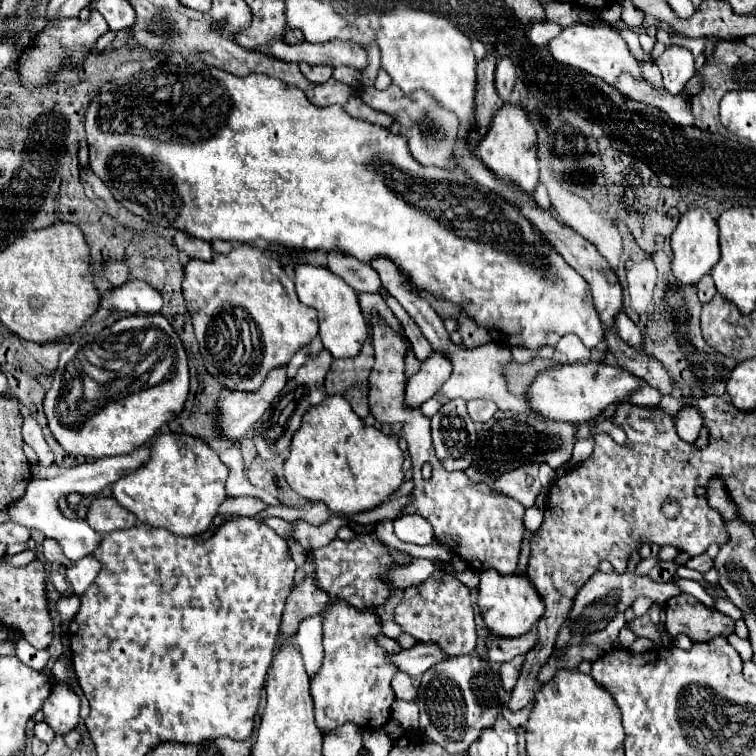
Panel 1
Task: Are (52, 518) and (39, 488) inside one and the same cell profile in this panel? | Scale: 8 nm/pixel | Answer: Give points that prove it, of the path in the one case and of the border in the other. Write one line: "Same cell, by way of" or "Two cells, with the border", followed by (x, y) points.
Same cell, by way of (43, 503)

